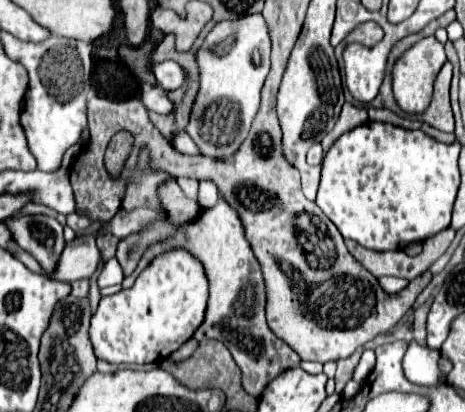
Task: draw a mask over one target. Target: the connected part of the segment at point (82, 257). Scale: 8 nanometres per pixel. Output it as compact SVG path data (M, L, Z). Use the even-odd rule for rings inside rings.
M86 234L68 242L60 256L60 270L56 270L50 278L74 282L80 278L90 278L102 262L102 252L96 246L96 234Z

